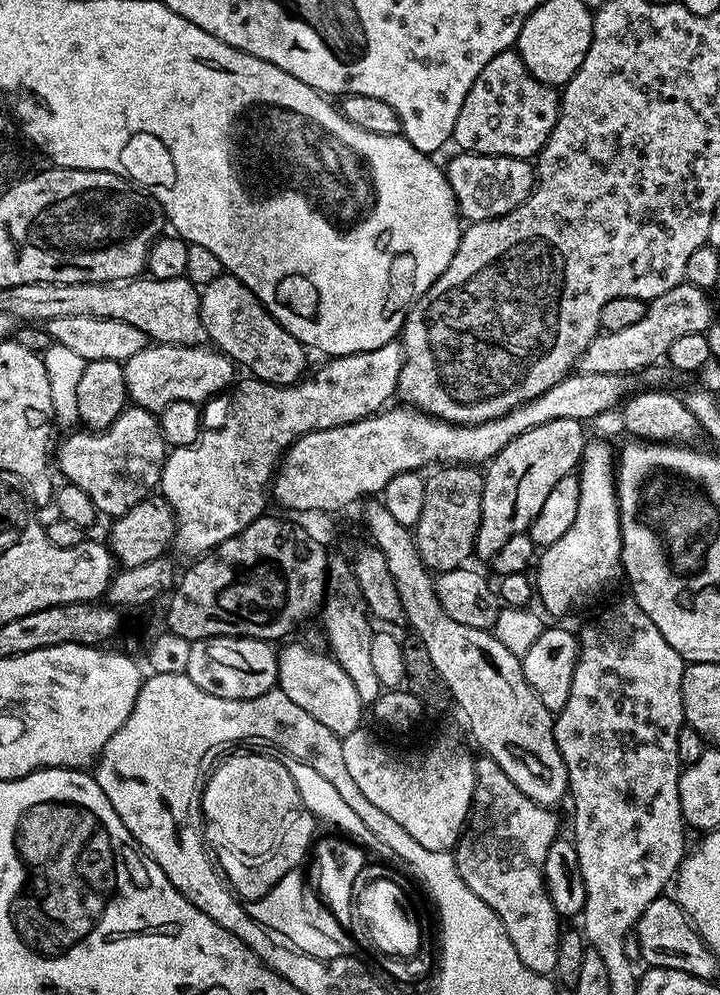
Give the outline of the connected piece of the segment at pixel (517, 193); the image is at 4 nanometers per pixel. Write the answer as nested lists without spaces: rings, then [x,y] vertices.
[[[463,150],[455,154],[457,156],[446,164],[446,175],[450,182],[450,190],[454,190],[456,210],[465,221],[489,220],[502,214],[510,214],[510,210],[526,202],[526,198],[538,183],[536,169],[528,160]]]

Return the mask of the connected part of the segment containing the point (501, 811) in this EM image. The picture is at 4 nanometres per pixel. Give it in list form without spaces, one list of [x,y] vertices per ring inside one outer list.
[[[487,758],[476,760],[476,789],[472,799],[472,811],[468,814],[468,822],[460,834],[460,841],[456,844],[454,855],[458,874],[462,874],[462,882],[498,914],[504,924],[510,942],[514,942],[514,950],[518,950],[518,958],[530,970],[548,976],[555,973],[558,962],[558,942],[562,931],[562,918],[550,900],[548,887],[544,881],[544,867],[546,866],[546,852],[558,838],[556,832],[560,824],[556,821],[555,811],[545,805],[534,802],[506,778],[506,770],[498,766],[498,762]]]

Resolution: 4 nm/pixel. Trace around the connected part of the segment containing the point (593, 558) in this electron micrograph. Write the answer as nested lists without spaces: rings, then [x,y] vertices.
[[[602,438],[589,439],[578,465],[579,500],[577,517],[566,533],[541,551],[537,557],[534,588],[539,600],[557,618],[594,601],[618,578],[623,577],[621,562],[620,508],[617,506],[616,456]]]

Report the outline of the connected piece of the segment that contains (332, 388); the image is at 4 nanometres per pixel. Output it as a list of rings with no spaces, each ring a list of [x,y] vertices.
[[[393,342],[386,346],[378,346],[378,350],[366,350],[358,354],[350,354],[349,356],[338,356],[324,362],[324,365],[316,372],[316,377],[313,380],[309,378],[301,379],[299,382],[291,386],[281,386],[279,384],[267,384],[264,380],[255,378],[247,378],[240,385],[237,383],[236,396],[231,401],[231,408],[229,416],[226,418],[225,425],[220,429],[212,431],[201,431],[197,440],[190,445],[182,445],[180,447],[173,447],[171,451],[165,455],[164,469],[160,472],[160,483],[158,485],[158,492],[162,499],[172,507],[172,512],[176,515],[176,539],[174,541],[174,548],[180,552],[185,552],[188,558],[195,557],[197,554],[207,554],[213,548],[224,541],[226,538],[234,538],[239,536],[240,531],[246,526],[250,526],[250,522],[254,522],[258,517],[265,515],[267,504],[270,504],[270,485],[274,475],[274,469],[277,467],[278,461],[284,455],[287,448],[299,438],[308,432],[314,430],[326,430],[334,426],[342,426],[343,424],[353,424],[359,420],[366,419],[367,416],[375,416],[377,412],[381,411],[389,403],[387,402],[391,396],[397,395],[396,387],[398,386],[398,374],[402,374],[402,362],[404,361],[404,345],[400,342]]]

